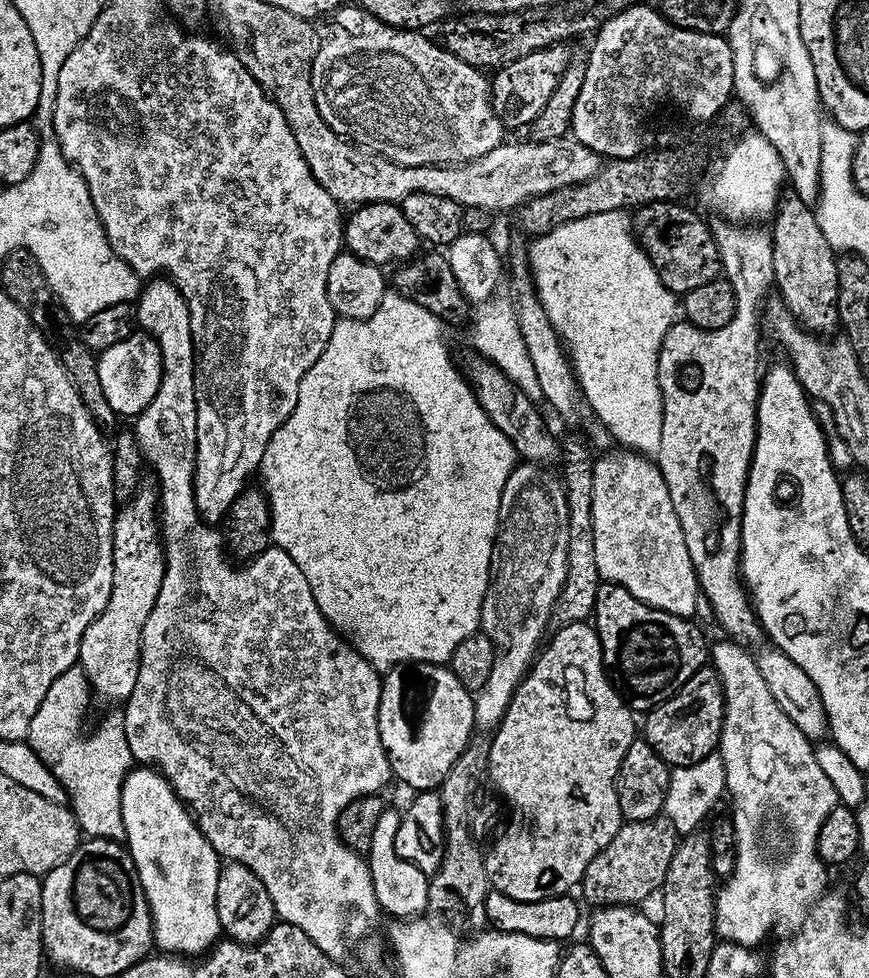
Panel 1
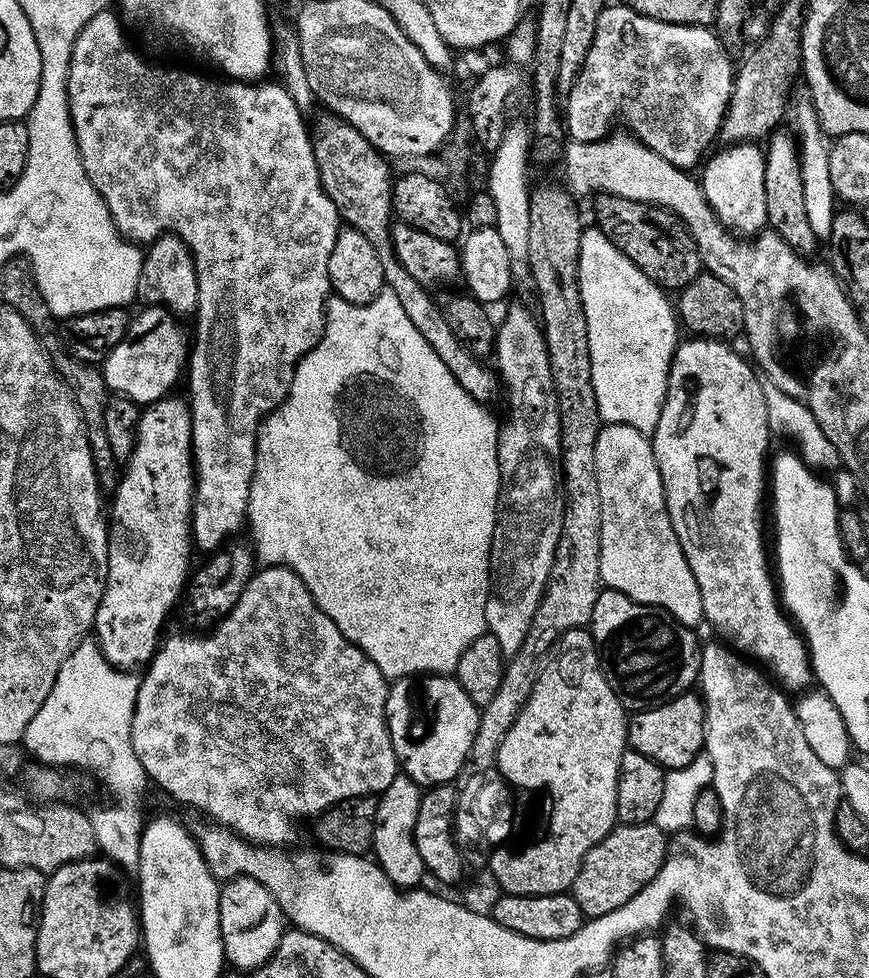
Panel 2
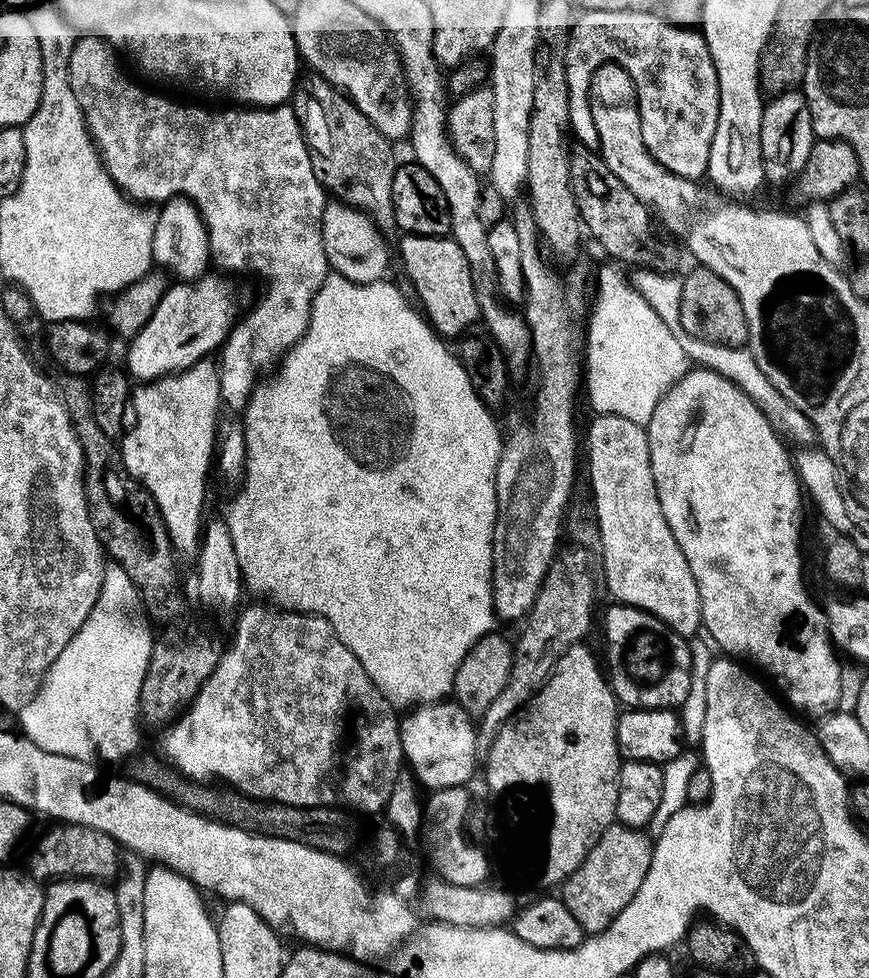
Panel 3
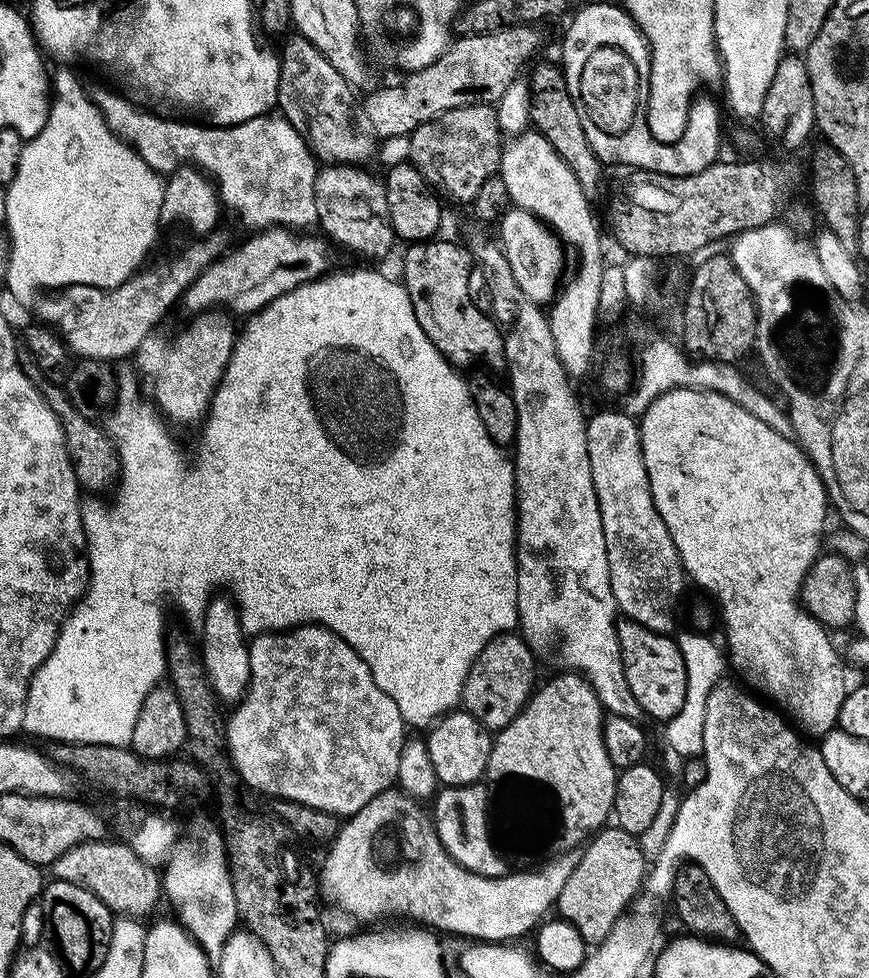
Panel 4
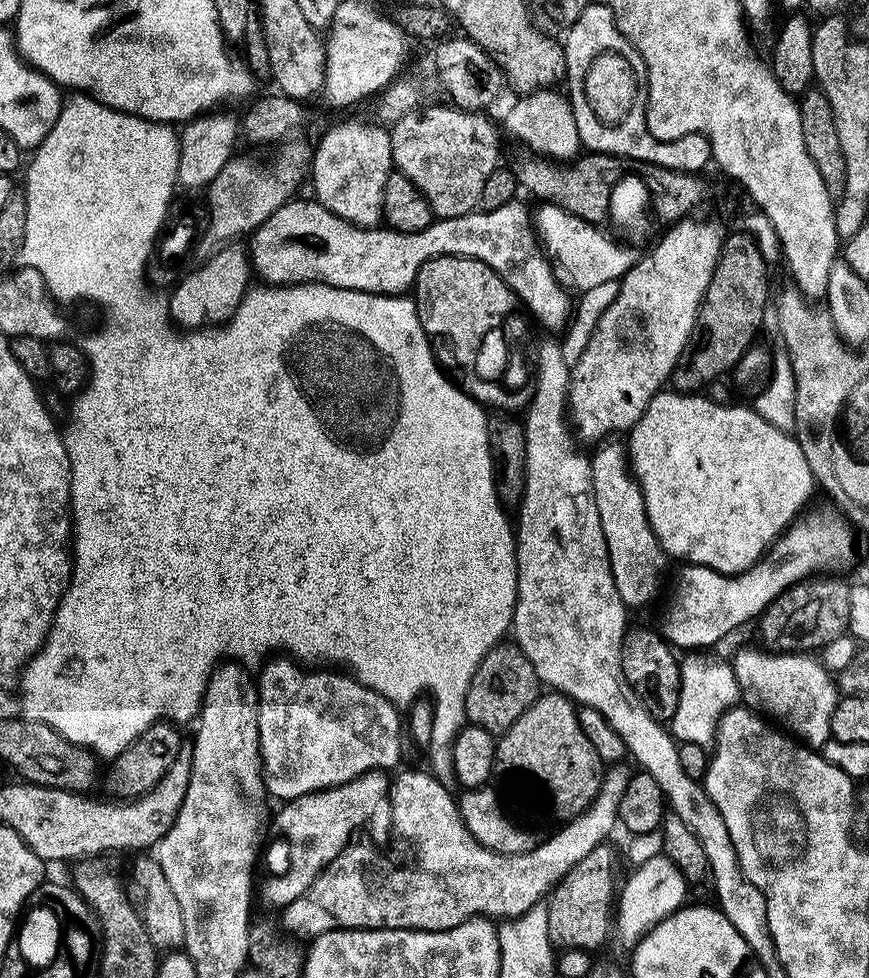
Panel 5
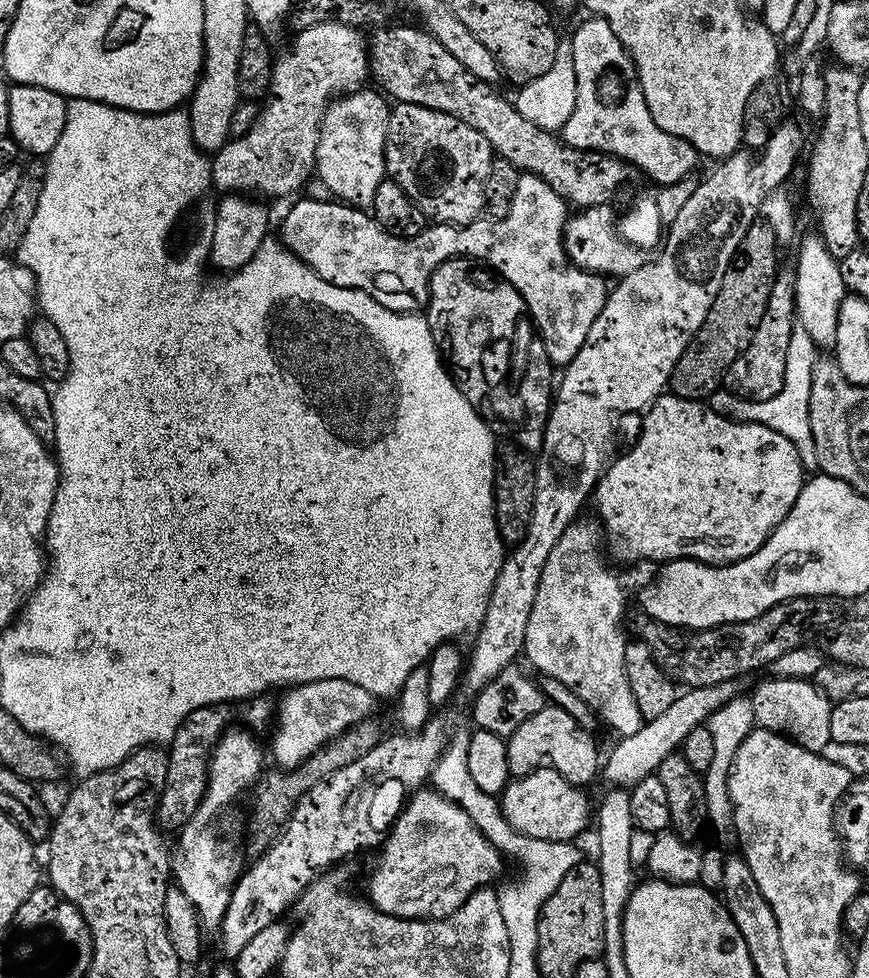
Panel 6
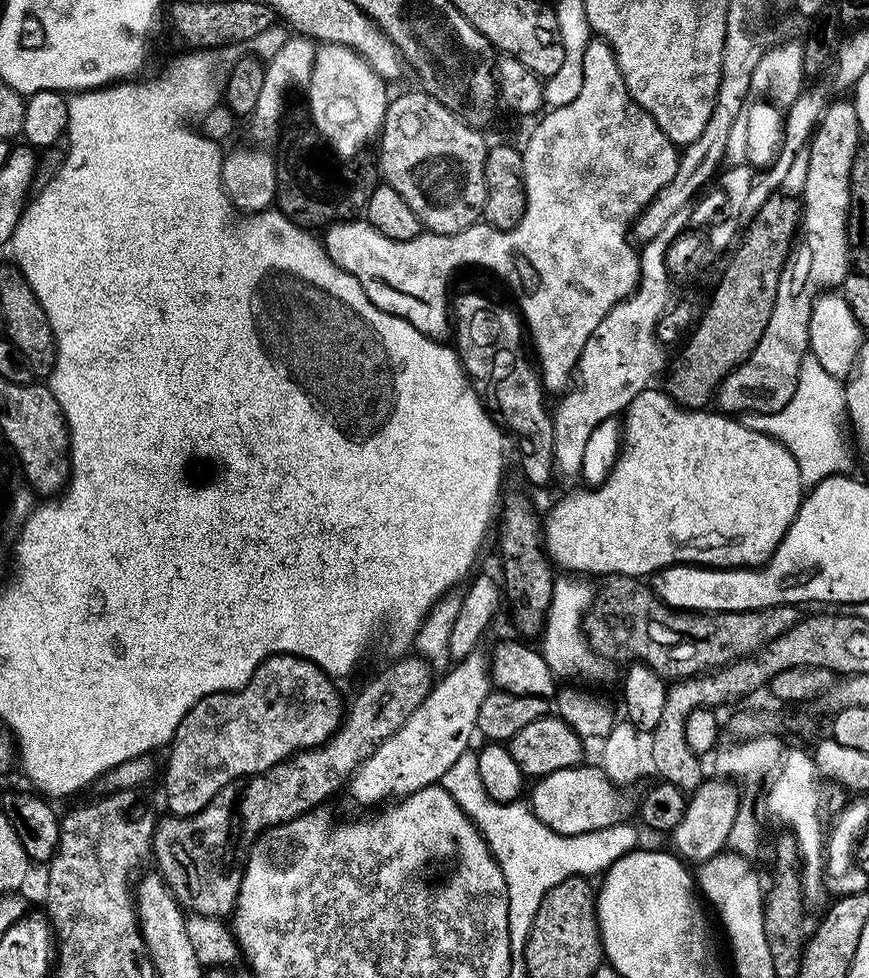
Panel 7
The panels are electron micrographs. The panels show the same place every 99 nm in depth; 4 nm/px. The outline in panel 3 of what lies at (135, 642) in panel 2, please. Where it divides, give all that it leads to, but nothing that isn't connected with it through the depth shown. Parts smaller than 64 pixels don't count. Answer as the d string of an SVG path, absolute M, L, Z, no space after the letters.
M212 358L189 364L183 372L173 372L160 380L141 383L132 393L130 412L133 417L136 415L136 425L133 428L131 425L130 431L123 437L119 445L120 454L124 457L124 468L128 475L154 498L177 553L195 553L200 543L202 521L205 519L204 495L208 492L208 471L211 473L214 468L214 453L218 443L216 418L221 408L220 369Z

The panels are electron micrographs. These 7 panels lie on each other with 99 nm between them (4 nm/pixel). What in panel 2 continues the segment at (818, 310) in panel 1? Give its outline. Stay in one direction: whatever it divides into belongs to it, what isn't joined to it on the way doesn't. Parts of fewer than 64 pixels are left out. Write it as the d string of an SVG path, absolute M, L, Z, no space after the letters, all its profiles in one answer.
M776 130L767 137L764 148L764 185L766 186L767 227L777 232L798 254L812 254L818 245L813 227L806 219L805 191L797 137L791 131Z

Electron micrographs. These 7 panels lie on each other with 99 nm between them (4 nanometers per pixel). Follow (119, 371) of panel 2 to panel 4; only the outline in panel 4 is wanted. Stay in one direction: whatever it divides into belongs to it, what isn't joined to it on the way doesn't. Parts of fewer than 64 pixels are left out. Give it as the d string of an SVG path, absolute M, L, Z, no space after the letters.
M279 226L249 235L252 237L245 244L238 245L233 252L232 249L225 251L219 260L214 260L212 265L184 291L183 307L188 307L192 314L204 314L209 310L227 310L232 314L261 312L274 298L293 292L298 286L308 284L311 280L321 279L329 271L328 263L332 260L331 254L328 253L330 244L323 235L308 235L312 234L301 234L299 231Z

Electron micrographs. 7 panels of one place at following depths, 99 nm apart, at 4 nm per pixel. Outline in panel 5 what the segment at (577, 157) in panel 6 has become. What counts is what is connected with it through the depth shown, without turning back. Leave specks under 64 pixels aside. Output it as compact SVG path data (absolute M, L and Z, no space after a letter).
M589 151L584 155L571 162L561 163L559 166L544 158L524 160L520 168L515 169L516 179L523 191L525 188L526 191L533 192L537 196L537 201L557 204L558 207L572 212L578 218L600 226L603 225L602 222L605 223L609 219L610 194L615 183L626 172L625 161L606 152Z

